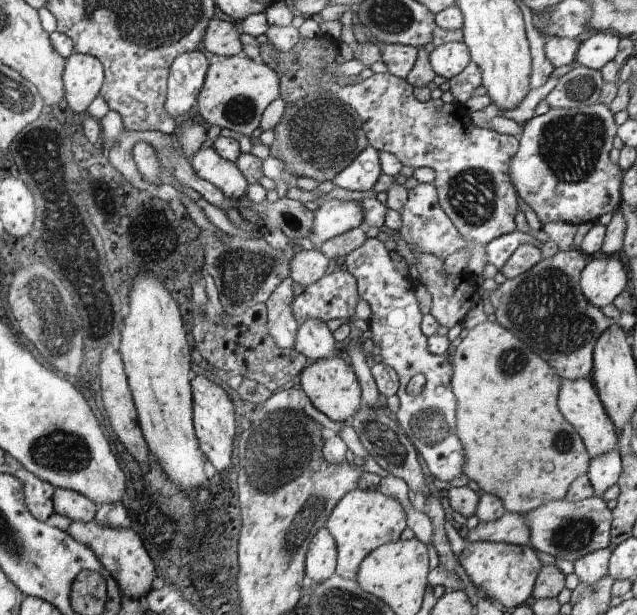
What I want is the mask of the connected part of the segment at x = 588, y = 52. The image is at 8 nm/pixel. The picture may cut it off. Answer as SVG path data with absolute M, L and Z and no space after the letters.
M609 31L593 33L587 41L580 43L575 64L600 71L617 55L620 39Z

